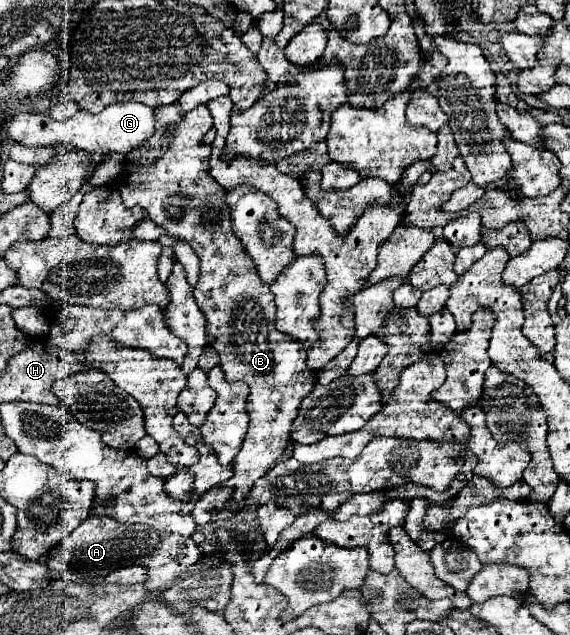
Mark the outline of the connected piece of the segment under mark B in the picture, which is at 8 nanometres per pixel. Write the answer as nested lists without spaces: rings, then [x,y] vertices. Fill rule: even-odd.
[[[205,105],[195,107],[177,125],[169,149],[153,165],[133,165],[129,161],[115,179],[115,187],[125,207],[143,207],[151,221],[169,235],[187,241],[201,259],[201,275],[193,295],[207,317],[209,341],[219,353],[225,379],[245,381],[251,387],[247,397],[249,431],[233,461],[235,475],[223,483],[235,489],[235,501],[243,501],[253,483],[273,467],[285,451],[285,445],[289,445],[291,423],[297,417],[303,397],[315,389],[317,373],[307,369],[307,351],[301,341],[273,327],[277,313],[273,293],[257,275],[253,259],[249,259],[249,253],[245,253],[245,247],[231,229],[229,205],[225,203],[227,191],[209,175],[211,147],[199,143],[211,127],[209,109]]]

